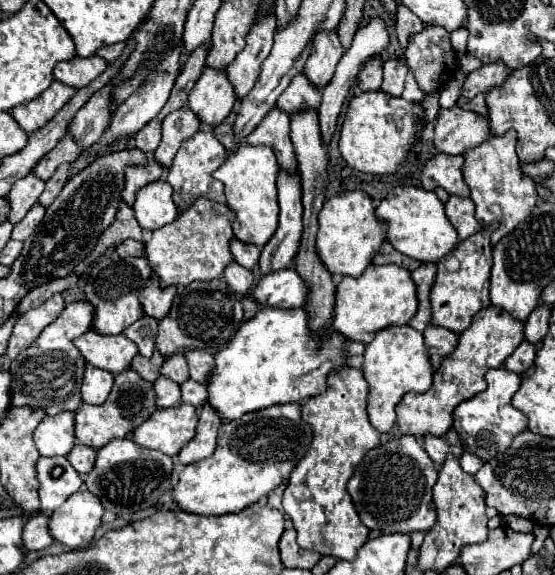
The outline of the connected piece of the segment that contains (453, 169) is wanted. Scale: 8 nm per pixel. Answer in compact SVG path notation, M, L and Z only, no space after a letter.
M438 153L426 163L422 171L422 187L428 191L434 191L436 187L444 187L448 193L468 197L470 189L462 179L462 165L464 165L462 155Z

